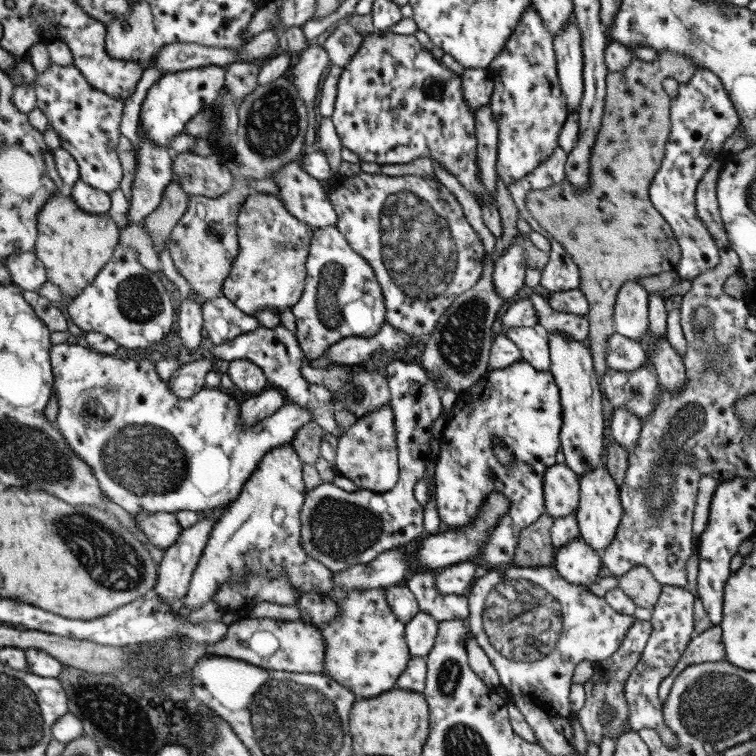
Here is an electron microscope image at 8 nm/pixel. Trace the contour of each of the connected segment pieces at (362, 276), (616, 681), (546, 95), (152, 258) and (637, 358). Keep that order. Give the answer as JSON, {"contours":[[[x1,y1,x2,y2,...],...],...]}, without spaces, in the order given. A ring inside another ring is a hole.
{"contours":[[[335,227,314,231,306,262,306,282,299,301,291,306,295,316,295,337,306,362,320,362,325,352,346,337,373,337,385,323,384,295,372,266,352,250]],[[634,618,632,627,628,629,624,641,620,643,618,651,605,659,596,663,594,667,593,676,587,681,584,686,585,691,585,705,576,713,575,719,579,720,584,732,586,740,594,742,596,747,600,747,600,742,603,741,605,736,619,736,623,732,623,726,627,726,629,717,629,708,624,694,625,685,632,674,640,656,648,643,652,631,651,622,644,622],[604,705,610,705,613,710,613,718,602,723,602,708]],[[531,2,522,13,504,48,486,68,495,86,488,105,498,127,497,177,508,188,512,183,530,175,544,161,548,161,552,151,558,147,558,136,568,115,557,75,553,37]],[[143,223,130,224,120,230,119,244,133,248,142,267,155,274,159,271,159,256,150,235,144,230]],[[615,332,608,339,605,361,609,369,632,373,647,364,647,352,639,341]]]}

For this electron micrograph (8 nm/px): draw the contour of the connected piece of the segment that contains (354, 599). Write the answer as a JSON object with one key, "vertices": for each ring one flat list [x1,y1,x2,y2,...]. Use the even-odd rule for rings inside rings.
{"vertices":[[336,587,331,595,325,594,339,606,340,615,336,617,334,622,330,622,330,624,321,622,316,627,320,634,324,634,324,643,326,643,323,674,348,688,357,698,372,698,395,689,396,682,406,670,411,655,405,638,405,625,392,612,391,604,387,601,385,588,346,590]]}

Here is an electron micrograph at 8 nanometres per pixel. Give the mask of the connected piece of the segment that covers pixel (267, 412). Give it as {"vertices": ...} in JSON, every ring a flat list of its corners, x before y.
{"vertices":[[269,386,240,405,240,421,244,426,254,426,275,414,284,404,288,404,284,393,276,387]]}

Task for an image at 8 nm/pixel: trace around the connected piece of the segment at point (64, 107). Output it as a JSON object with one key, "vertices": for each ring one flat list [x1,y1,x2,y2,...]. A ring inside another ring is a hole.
{"vertices":[[51,60,49,69,36,77,32,87,37,107,49,120,49,128,58,134,61,148,77,160,79,180,108,195,116,191,123,180,116,150,121,138,119,126,124,101,90,85,74,63,60,66]]}

